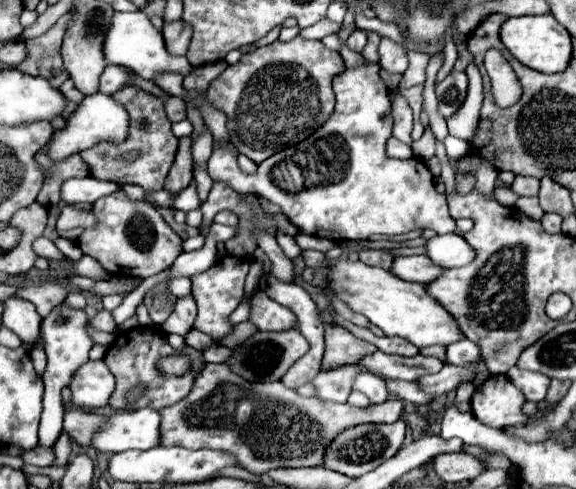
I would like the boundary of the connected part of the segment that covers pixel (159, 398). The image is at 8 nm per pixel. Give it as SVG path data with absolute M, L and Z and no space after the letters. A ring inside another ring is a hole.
M138 325L130 331L122 331L122 335L118 333L116 341L110 345L110 349L104 355L104 363L108 365L108 369L116 377L116 389L114 389L108 405L112 409L118 409L118 411L132 411L132 409L140 409L140 407L150 407L150 409L158 411L162 407L168 407L168 405L184 399L190 393L194 375L200 371L200 365L204 365L204 361L202 361L202 353L198 353L192 347L186 347L184 353L180 353L180 355L186 355L190 359L190 371L186 371L184 375L160 373L158 359L174 355L174 353L176 351L166 341L166 333L158 325L148 325L148 327ZM134 387L144 387L144 391L136 401L128 401L126 393Z

